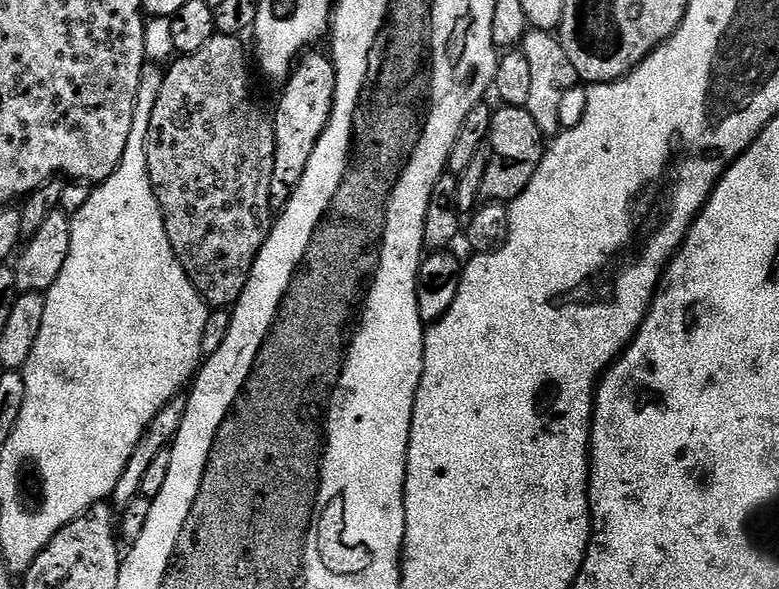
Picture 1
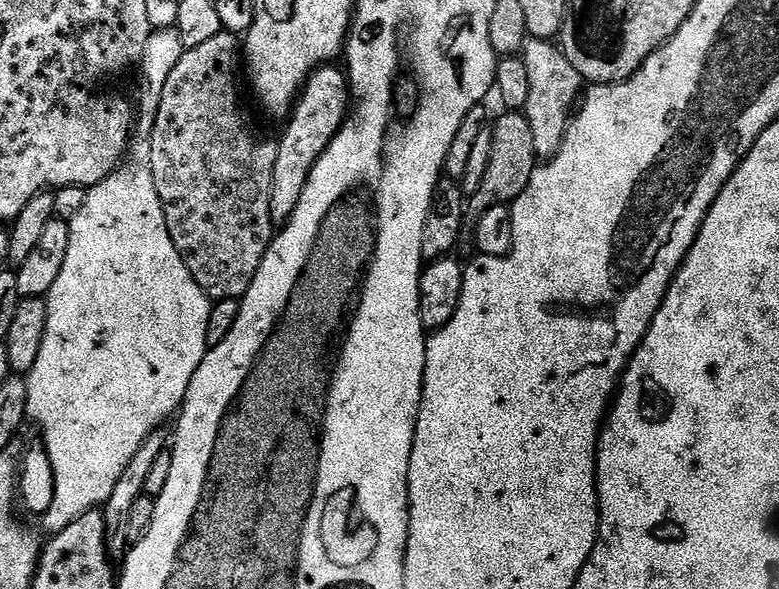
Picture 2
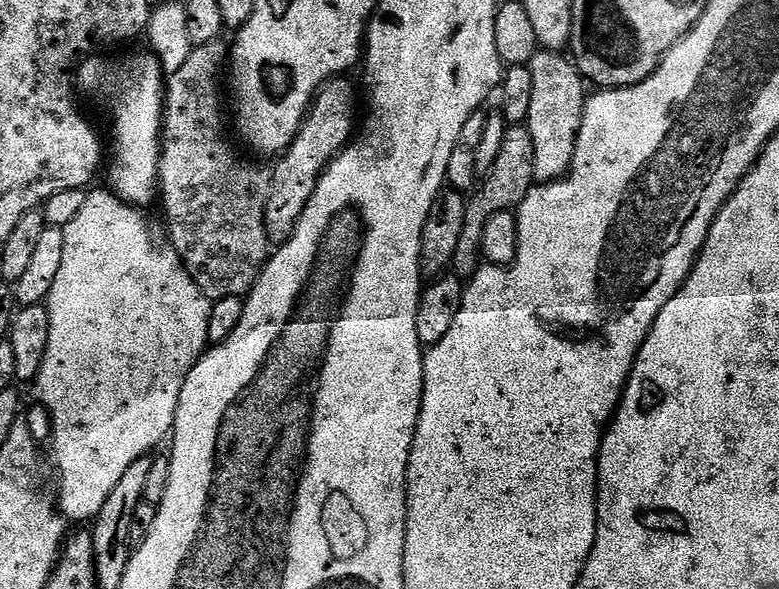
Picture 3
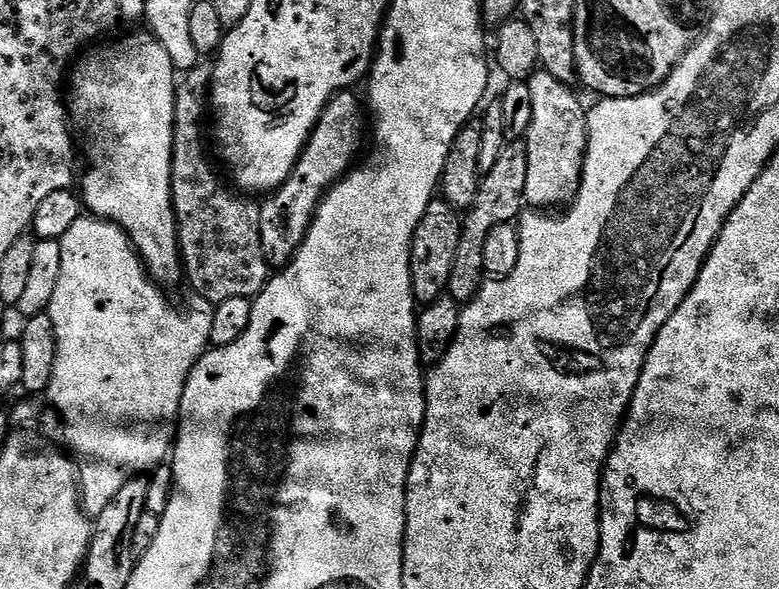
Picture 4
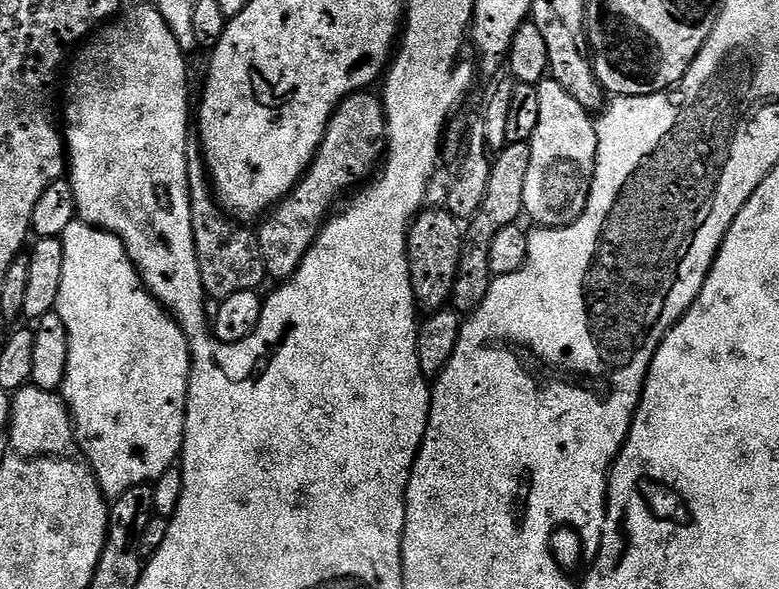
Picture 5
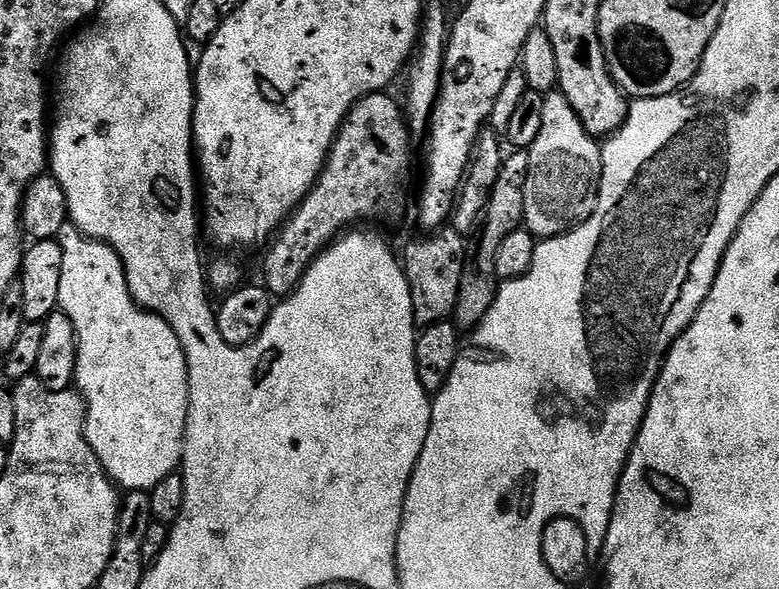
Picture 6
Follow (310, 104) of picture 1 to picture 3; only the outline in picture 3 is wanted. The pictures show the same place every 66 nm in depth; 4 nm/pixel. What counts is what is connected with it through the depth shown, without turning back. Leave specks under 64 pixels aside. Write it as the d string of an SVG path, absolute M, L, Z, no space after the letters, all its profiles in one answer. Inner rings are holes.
M333 78L316 94L304 125L294 138L287 152L275 161L272 172L272 189L266 202L264 221L268 239L272 242L283 242L292 235L298 226L316 184L328 171L328 165L352 143L356 128L356 88L348 78Z

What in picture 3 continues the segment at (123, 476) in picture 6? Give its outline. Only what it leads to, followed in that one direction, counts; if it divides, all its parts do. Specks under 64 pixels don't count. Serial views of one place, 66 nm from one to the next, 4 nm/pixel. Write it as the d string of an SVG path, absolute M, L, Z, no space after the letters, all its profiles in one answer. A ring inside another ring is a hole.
M94 190L88 192L86 198L86 206L82 206L82 211L75 216L74 222L70 222L66 225L64 230L64 241L62 242L62 266L58 270L58 278L54 282L54 286L50 290L48 299L46 301L46 307L50 314L50 342L46 348L46 354L44 355L44 361L40 367L40 373L35 378L34 387L36 392L40 395L40 400L44 403L46 411L52 415L52 444L56 447L56 462L60 466L60 500L58 496L58 504L62 509L63 515L67 517L69 521L75 522L75 520L88 520L87 522L95 521L96 515L102 510L102 506L106 506L106 498L110 498L110 494L114 491L114 486L118 486L118 482L122 482L122 476L126 474L126 470L130 470L130 466L134 466L134 462L138 462L143 456L149 455L160 443L167 441L171 437L176 427L176 411L178 410L178 402L180 401L180 395L182 394L182 386L184 380L190 374L190 370L200 360L200 357L204 355L206 349L209 347L208 342L208 323L210 322L210 314L212 313L213 301L209 300L206 294L202 294L202 290L198 290L198 286L190 278L190 274L184 268L184 263L180 260L180 255L177 254L172 247L167 243L156 244L156 240L152 237L152 228L148 225L148 220L143 216L139 207L125 204L115 192L111 190L105 190L105 192L94 192Z

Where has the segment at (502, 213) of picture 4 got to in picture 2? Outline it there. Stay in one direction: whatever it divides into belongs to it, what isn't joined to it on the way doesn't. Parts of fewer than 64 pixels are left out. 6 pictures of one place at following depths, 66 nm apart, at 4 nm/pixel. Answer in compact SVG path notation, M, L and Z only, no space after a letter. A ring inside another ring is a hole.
M508 110L503 114L505 116L498 117L496 124L491 125L492 149L490 166L486 166L486 178L482 178L482 186L478 186L478 190L470 197L470 204L476 214L518 199L538 166L534 150L534 130L530 130L527 116L516 110Z

